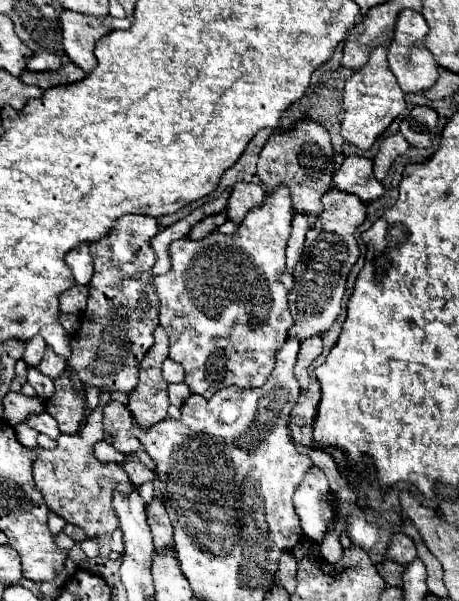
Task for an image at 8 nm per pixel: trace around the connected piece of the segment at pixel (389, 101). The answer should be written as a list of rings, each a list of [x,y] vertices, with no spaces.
[[[376,48],[370,54],[370,60],[358,68],[344,86],[344,118],[342,118],[342,136],[346,142],[368,150],[374,140],[392,124],[392,120],[406,110],[404,92],[400,90],[396,76],[390,74],[386,48]]]

